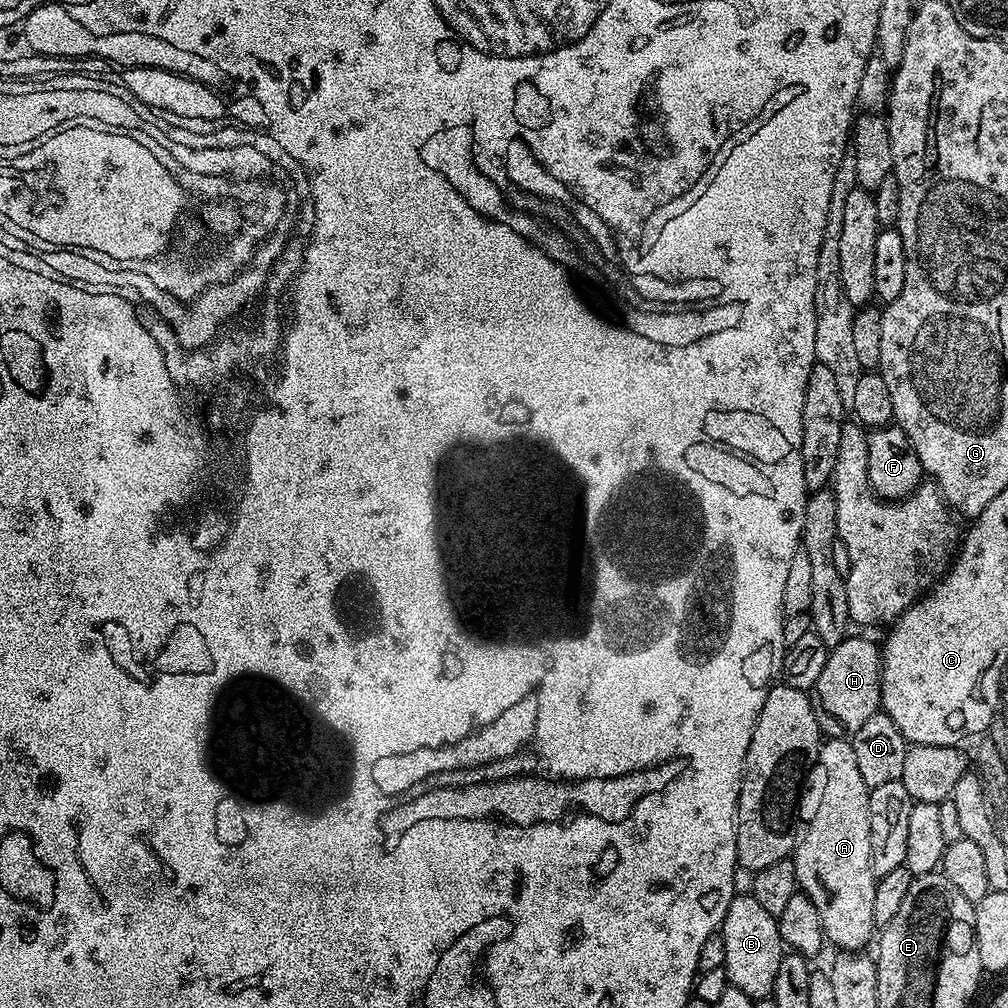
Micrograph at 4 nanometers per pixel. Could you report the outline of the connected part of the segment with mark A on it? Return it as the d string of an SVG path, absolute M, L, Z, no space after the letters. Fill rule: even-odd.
M825 739L820 745L818 768L819 771L824 771L824 789L821 790L820 801L816 804L816 813L813 814L804 837L801 835L797 839L790 858L794 862L799 891L805 892L810 902L814 902L827 943L837 944L840 950L860 950L863 949L860 947L874 936L874 890L878 879L870 866L870 789L866 782L862 782L851 739Z

